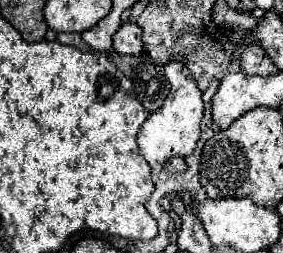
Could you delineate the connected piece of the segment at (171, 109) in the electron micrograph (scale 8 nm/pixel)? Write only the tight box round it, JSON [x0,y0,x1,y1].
[137,62,203,166]

